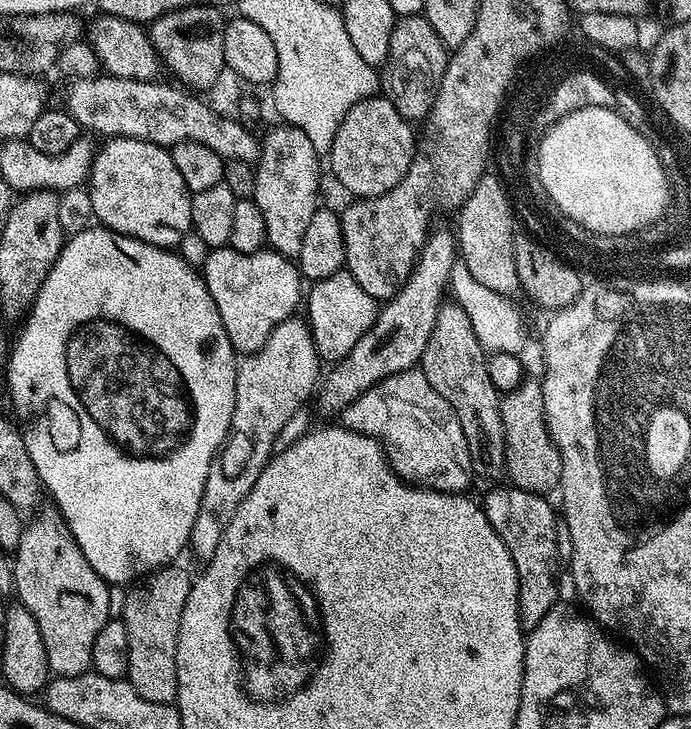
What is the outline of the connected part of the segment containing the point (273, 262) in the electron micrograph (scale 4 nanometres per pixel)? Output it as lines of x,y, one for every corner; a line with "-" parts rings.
227,246
209,251
202,269
204,284
218,306
226,338
230,338
237,354
258,351
276,326
287,320
302,304
302,277
300,269
282,254
261,250
242,254

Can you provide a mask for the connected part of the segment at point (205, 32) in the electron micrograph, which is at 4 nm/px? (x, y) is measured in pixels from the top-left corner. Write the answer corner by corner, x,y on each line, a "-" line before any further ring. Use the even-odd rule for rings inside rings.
201,2
198,6
186,6
182,10
174,10
152,21
147,33
154,50
160,56
161,65
167,71
169,68
185,89
200,90
196,88
208,88
211,84
219,82
220,75
225,75
225,23
226,16
223,16
218,9
211,8
208,2

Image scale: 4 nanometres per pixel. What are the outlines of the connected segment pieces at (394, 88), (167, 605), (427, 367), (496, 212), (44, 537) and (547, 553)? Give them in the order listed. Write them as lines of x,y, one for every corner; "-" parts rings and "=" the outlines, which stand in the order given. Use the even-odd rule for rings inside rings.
423,13
397,17
394,30
391,31
390,50
382,70
382,78
388,99
398,110
398,114
409,122
427,119
434,98
441,88
449,55
448,49
=
176,567
157,568
135,586
129,587
128,597
124,600
122,619
126,626
126,638
130,638
130,662
126,679
142,698
146,698
146,702
176,703
178,634
182,610
186,606
186,598
193,582
193,577
188,576
186,569
=
455,302
441,304
434,330
430,333
430,342
426,342
426,350
418,368
424,373
426,382
434,386
436,393
450,402
450,410
454,410
458,426
462,426
462,434
466,434
473,473
480,475
481,472
489,476
492,482
499,481
496,479
503,477
506,472
504,427
500,413
501,393
497,392
494,382
490,382
488,356
478,342
478,334
474,334
474,326
470,326
470,318
466,318
462,306
=
486,174
480,179
458,210
457,216
460,217
457,218
456,224
454,223
454,235
459,259
466,266
466,270
470,270
470,274
474,274
474,278
478,278
482,286
490,286
490,290
503,296
515,297
521,291
518,266
514,266
514,242
518,235
518,220
501,177
=
49,506
45,512
37,511
31,521
25,523
21,542
14,553
16,565
12,568
12,580
16,583
19,603
24,604
26,610
34,616
42,632
42,639
46,646
46,658
49,660
51,671
56,676
83,676
92,666
92,651
94,638
98,638
98,630
110,618
108,607
112,600
108,597
109,585
86,562
86,554
78,546
74,534
69,530
64,517
55,507
=
492,486
492,489
485,494
484,500
482,499
482,507
490,526
494,526
494,530
498,534
498,538
502,538
506,550
510,550
510,558
514,558
516,572
520,575
520,593
518,594
520,626
525,630
530,630
534,626
538,626
538,622
542,622
542,618
546,618
546,610
550,610
558,603
559,596
556,596
560,592
560,584
556,581
558,512
557,509
555,512
544,501
547,499
539,492
527,492
515,486
507,486
508,488
496,487
500,486

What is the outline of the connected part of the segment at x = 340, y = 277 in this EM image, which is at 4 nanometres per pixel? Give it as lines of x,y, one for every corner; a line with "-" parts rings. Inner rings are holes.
341,270
330,274
330,278
322,278
311,285
312,288
306,292
306,308
308,304
308,314
306,321
308,328
312,332
314,346
321,361
335,362
342,359
370,330
370,326
376,321
378,302
346,270

